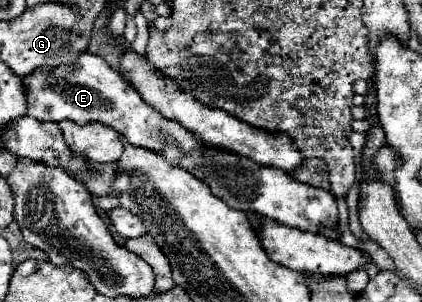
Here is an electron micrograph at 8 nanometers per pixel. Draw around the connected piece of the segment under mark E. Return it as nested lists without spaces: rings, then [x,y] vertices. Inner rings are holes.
[[[81,53],[77,65],[57,67],[57,71],[39,71],[25,79],[23,87],[29,103],[29,117],[55,123],[61,119],[71,119],[81,125],[89,121],[105,123],[121,133],[131,145],[145,147],[149,151],[153,149],[163,155],[167,163],[177,167],[181,165],[185,171],[207,183],[211,193],[233,209],[253,211],[275,219],[277,223],[311,233],[319,233],[319,229],[333,227],[337,223],[337,201],[331,197],[331,191],[305,185],[281,169],[259,165],[249,157],[221,147],[209,147],[195,139],[195,135],[181,123],[165,119],[157,109],[143,103],[133,85],[93,53]]]

